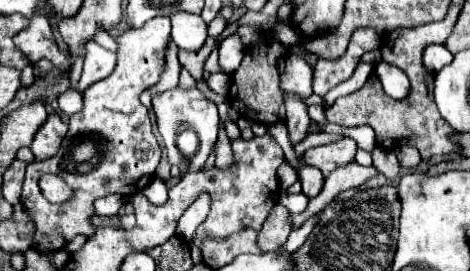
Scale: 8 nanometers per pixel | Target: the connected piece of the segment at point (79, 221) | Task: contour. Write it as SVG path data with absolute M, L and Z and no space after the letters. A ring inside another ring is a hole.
M156 17L152 21L148 21L144 27L140 29L128 29L122 37L118 37L118 65L112 71L112 75L108 75L106 79L90 85L88 89L82 91L82 99L84 99L84 109L76 115L70 117L68 123L68 135L62 141L62 149L58 151L56 157L42 161L42 163L30 163L26 169L26 181L24 181L24 191L22 191L22 205L26 207L26 211L30 213L30 219L34 223L34 239L32 239L32 249L40 251L40 253L52 253L60 247L56 247L56 233L60 243L68 243L72 241L76 235L84 235L84 237L92 237L96 233L96 227L90 223L90 219L96 215L94 209L94 201L106 195L134 195L140 193L148 187L148 183L154 179L154 171L160 163L160 145L152 133L152 125L150 125L150 117L148 117L148 109L140 103L140 93L148 87L152 87L162 69L164 69L164 49L166 43L170 39L168 35L170 31L170 17ZM44 173L52 173L52 175L60 175L74 191L74 199L62 205L54 205L48 203L38 187L38 179Z

